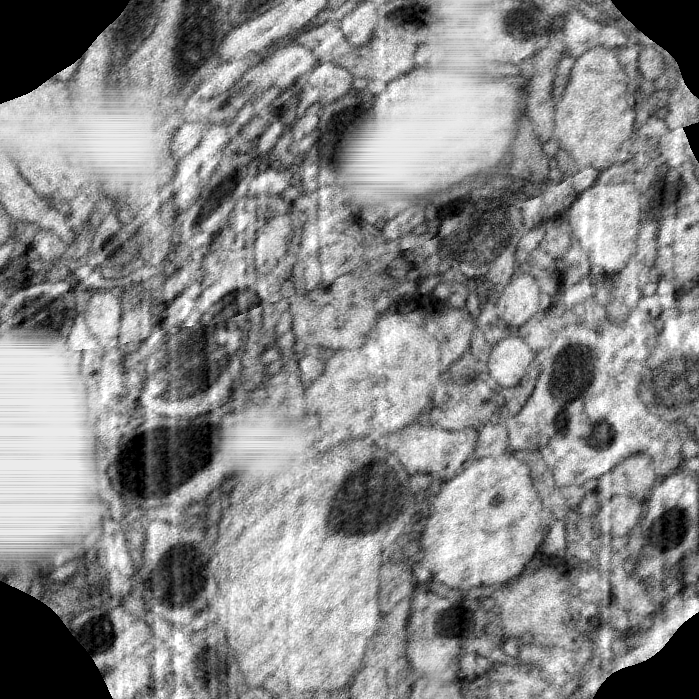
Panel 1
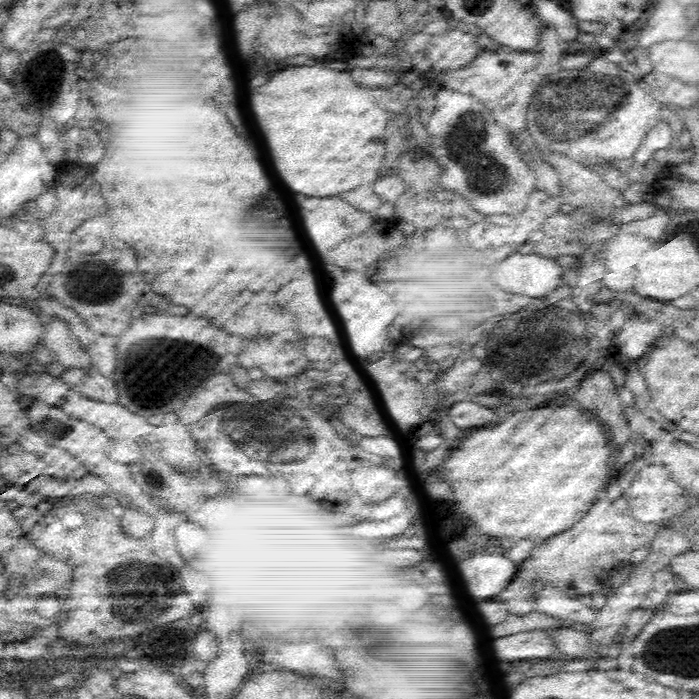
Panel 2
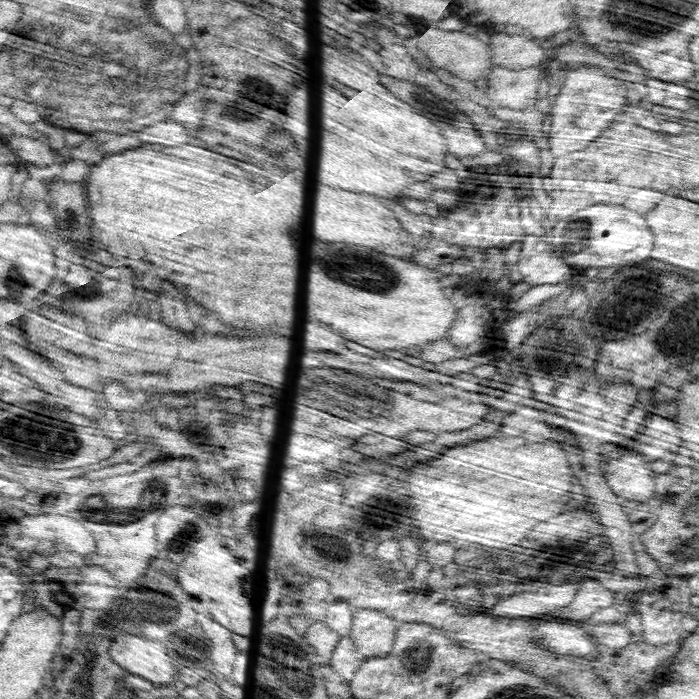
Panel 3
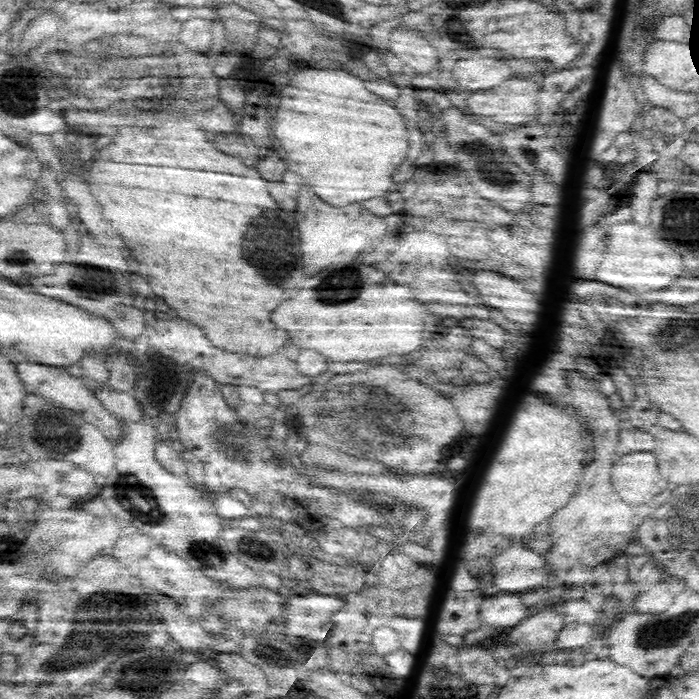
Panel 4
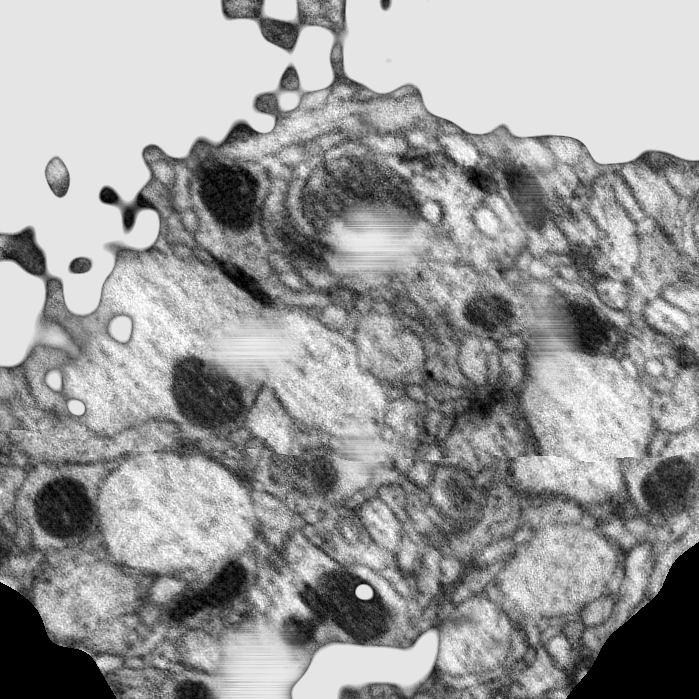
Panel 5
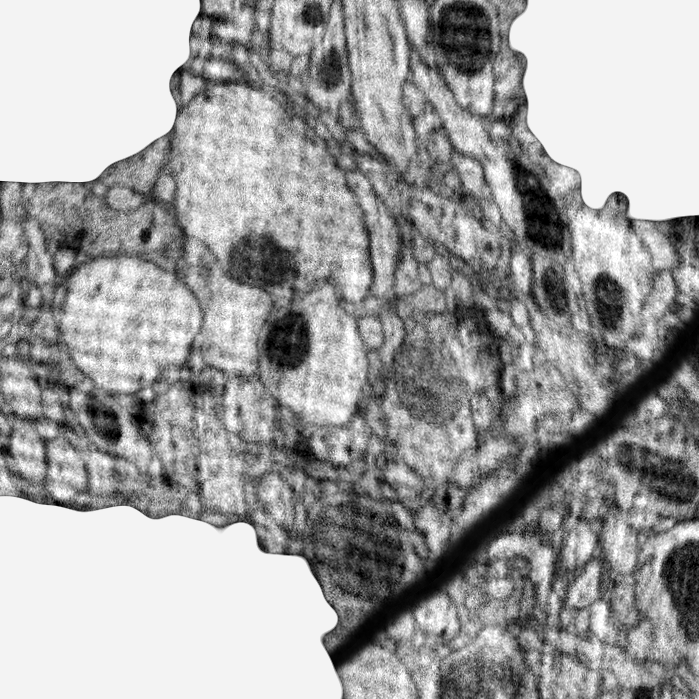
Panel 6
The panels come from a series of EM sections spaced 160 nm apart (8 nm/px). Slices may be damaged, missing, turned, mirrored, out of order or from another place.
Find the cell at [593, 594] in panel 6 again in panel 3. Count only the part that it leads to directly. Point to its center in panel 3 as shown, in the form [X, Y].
[592, 598]

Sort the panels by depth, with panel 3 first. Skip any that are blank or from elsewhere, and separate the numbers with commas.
3, 6, 4, 2, 1, 5

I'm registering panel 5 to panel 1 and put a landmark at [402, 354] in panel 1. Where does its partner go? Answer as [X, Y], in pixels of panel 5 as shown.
[360, 406]

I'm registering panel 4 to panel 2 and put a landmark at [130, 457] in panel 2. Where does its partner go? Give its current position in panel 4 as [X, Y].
[113, 479]

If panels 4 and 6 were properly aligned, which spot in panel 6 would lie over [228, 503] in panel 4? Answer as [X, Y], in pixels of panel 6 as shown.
[516, 266]

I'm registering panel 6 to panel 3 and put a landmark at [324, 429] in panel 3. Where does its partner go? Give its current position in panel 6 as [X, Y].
[471, 379]

